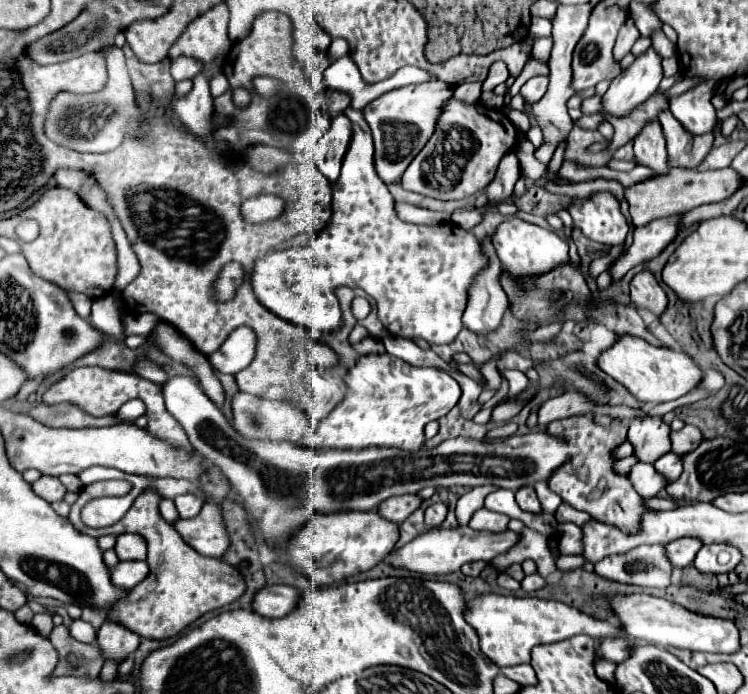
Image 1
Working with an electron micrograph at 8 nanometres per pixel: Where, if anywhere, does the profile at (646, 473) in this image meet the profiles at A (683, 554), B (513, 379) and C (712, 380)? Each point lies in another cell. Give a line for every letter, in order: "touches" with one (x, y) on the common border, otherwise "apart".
A: apart
B: apart
C: apart

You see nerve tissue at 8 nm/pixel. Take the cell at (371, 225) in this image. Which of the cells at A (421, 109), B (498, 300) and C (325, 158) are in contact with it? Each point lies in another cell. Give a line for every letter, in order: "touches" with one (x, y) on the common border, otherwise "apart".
A: touches (373, 159)
B: touches (473, 281)
C: touches (344, 155)

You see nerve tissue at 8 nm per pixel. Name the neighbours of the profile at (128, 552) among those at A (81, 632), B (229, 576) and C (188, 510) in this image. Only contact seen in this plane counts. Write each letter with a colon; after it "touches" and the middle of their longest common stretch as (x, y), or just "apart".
A: apart
B: touches (141, 537)
C: apart

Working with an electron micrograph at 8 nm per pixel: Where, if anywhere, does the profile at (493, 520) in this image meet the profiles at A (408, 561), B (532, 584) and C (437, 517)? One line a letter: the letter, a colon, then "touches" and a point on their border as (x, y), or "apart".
A: touches (486, 530)
B: apart
C: apart

